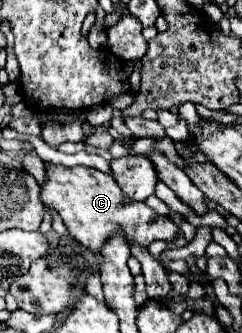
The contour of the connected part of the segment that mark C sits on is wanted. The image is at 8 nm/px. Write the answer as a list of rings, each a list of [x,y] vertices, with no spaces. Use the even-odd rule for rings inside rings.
[[[46,164],[46,180],[40,190],[40,202],[60,214],[70,234],[82,242],[82,246],[90,248],[92,252],[100,252],[106,238],[116,230],[122,228],[128,240],[138,242],[142,248],[148,248],[154,240],[172,240],[176,236],[176,224],[170,218],[162,218],[148,208],[146,202],[126,202],[122,204],[124,194],[114,182],[112,176],[98,172],[86,166],[54,166]]]

